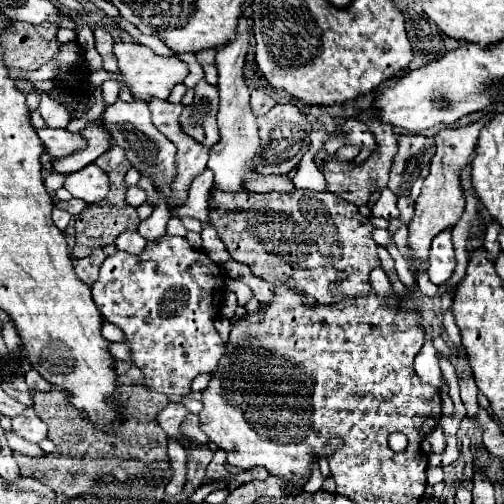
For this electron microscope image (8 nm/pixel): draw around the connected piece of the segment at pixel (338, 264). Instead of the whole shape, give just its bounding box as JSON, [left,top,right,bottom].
[210,189,380,305]

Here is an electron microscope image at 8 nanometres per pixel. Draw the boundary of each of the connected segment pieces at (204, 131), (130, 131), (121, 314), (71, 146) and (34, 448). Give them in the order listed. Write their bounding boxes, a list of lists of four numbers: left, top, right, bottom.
[[180,79,218,147],[102,99,176,199],[92,235,228,395],[37,129,88,158],[6,433,48,459]]

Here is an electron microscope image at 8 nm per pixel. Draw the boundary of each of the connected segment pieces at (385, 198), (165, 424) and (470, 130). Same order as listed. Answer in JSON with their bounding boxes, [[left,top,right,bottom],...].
[[372,189,398,219],[158,403,190,447],[408,113,492,269]]

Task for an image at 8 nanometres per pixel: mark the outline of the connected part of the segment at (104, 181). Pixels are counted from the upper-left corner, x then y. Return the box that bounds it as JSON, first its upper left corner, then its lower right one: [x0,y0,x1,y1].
[64,163,110,203]

